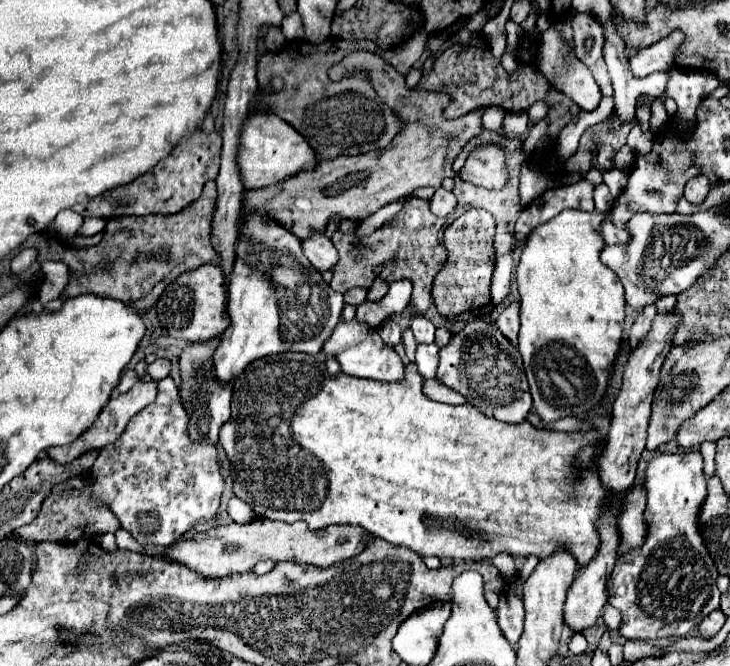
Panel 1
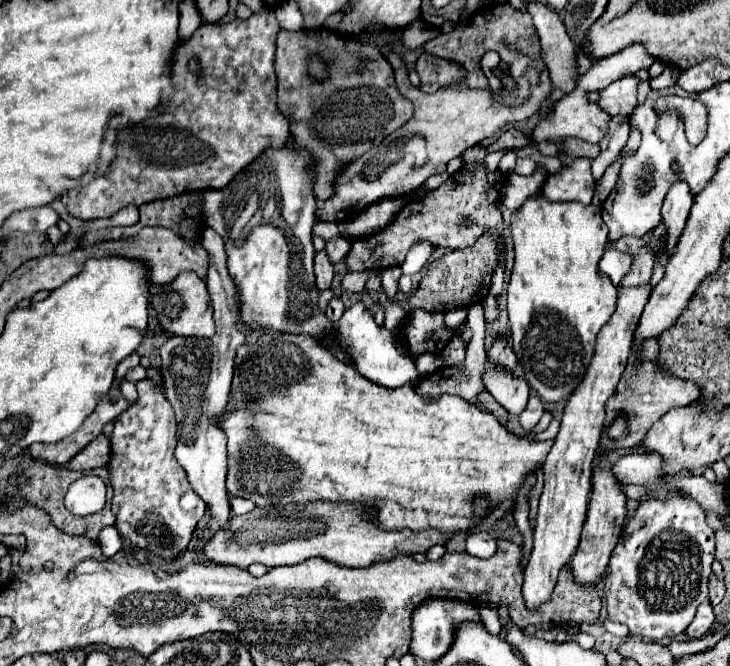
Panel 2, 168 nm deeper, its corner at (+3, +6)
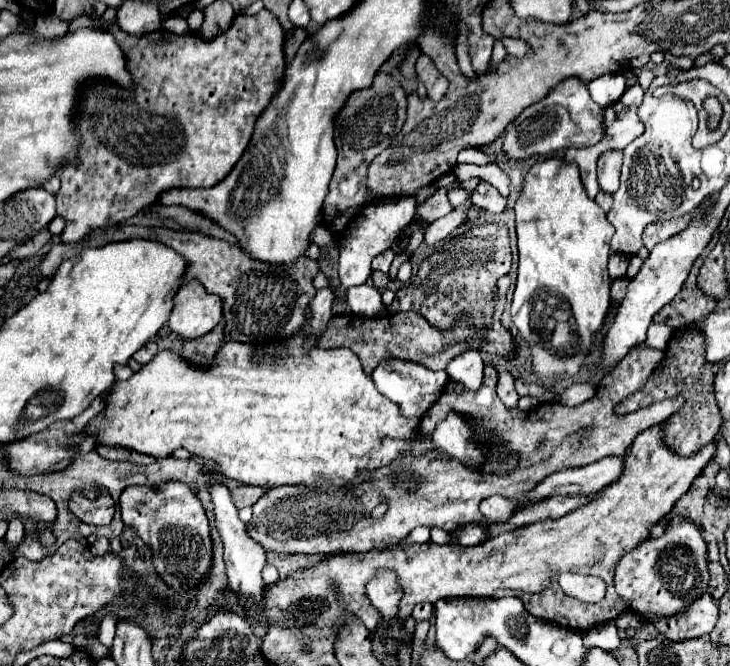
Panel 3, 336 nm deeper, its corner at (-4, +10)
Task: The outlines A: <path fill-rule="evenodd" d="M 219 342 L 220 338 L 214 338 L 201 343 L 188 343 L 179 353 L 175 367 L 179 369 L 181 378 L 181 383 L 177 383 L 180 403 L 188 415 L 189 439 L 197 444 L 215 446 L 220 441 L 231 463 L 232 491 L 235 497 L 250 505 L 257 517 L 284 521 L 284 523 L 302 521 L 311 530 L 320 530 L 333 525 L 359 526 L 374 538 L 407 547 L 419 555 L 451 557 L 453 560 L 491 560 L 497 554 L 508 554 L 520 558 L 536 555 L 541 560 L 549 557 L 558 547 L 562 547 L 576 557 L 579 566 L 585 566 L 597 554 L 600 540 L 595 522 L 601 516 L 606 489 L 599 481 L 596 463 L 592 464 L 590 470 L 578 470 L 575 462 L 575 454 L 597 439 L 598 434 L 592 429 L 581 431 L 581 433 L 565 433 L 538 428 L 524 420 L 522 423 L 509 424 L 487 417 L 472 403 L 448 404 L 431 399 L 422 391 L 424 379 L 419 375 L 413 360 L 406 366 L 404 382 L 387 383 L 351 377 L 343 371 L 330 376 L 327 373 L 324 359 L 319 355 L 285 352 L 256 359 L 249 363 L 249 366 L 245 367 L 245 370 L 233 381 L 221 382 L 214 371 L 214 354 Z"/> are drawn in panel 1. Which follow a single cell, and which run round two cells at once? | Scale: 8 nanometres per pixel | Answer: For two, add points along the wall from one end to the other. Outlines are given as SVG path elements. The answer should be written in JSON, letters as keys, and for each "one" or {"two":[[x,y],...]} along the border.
{"A":{"two":[[233,381],[230,403],[231,415],[219,430],[220,440]]}}

